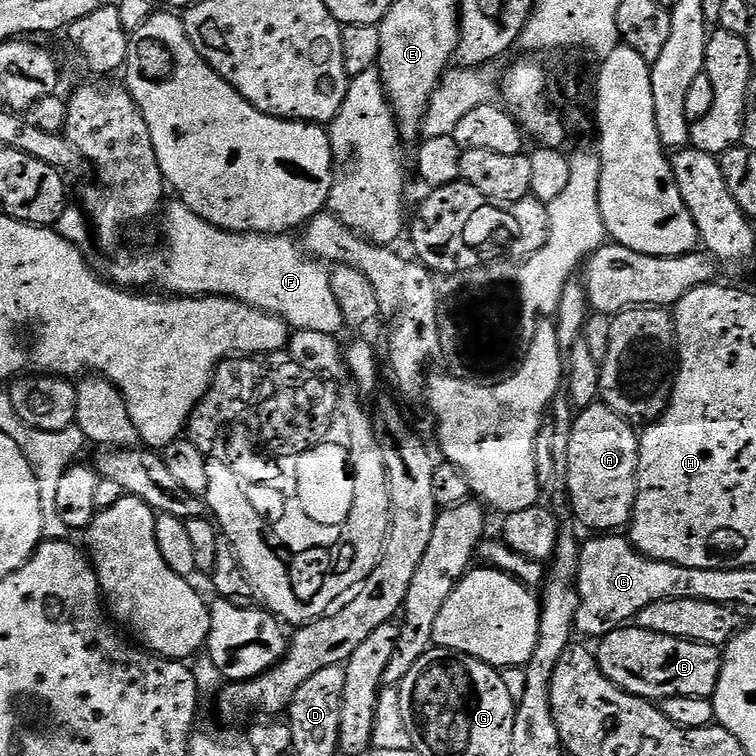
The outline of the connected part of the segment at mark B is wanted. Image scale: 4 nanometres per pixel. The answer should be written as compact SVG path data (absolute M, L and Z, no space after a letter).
M638 626L615 628L603 636L599 644L600 649L595 649L594 655L604 677L614 682L623 692L653 702L677 698L711 698L716 692L724 665L721 649L715 644L670 638L666 634L654 634Z

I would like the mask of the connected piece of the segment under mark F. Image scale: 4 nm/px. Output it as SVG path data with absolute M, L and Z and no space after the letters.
M178 198L169 199L163 205L159 220L164 241L157 248L136 248L133 252L119 251L106 273L111 283L125 290L159 289L161 293L172 296L225 296L228 300L237 300L251 308L268 312L271 316L283 320L289 329L301 332L336 336L339 328L345 327L342 310L338 310L338 301L334 298L334 290L330 290L329 269L321 261L309 258L297 245L296 249L288 241L287 235L224 232L203 220L198 214L194 214L190 206L186 206Z

